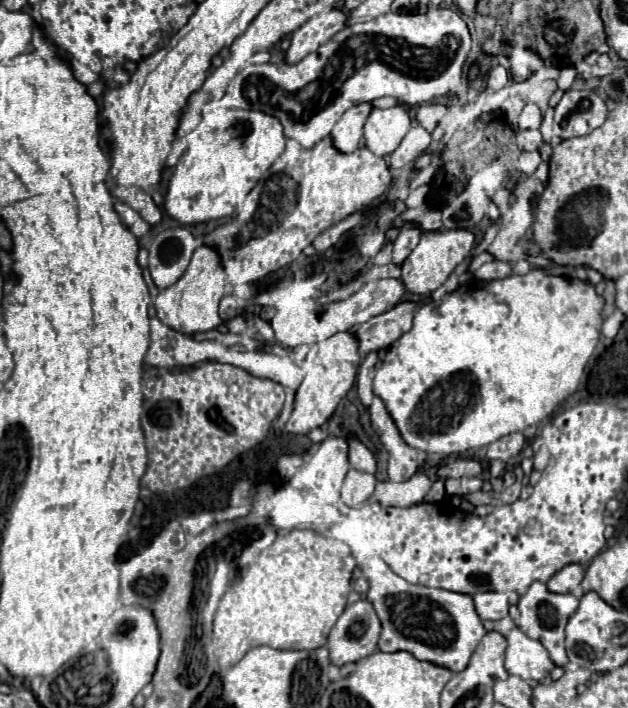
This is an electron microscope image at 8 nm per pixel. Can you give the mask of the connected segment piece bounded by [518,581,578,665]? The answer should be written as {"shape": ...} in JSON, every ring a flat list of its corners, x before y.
{"shape":[[534,583,520,599,518,599,518,609,520,609,520,621,518,627,532,639,538,639,546,651,550,653,552,661,556,665,564,665,568,661,566,649,564,649,564,627,568,621,568,615,576,611,578,599,572,593,552,593,548,591,546,583]]}

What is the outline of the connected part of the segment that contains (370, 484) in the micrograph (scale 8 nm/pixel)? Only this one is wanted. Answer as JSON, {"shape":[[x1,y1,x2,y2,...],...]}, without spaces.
{"shape":[[350,469,346,475,346,481,342,485,342,501,348,505,348,499,352,501,366,501,372,495,376,479,368,473,360,473,356,469]]}

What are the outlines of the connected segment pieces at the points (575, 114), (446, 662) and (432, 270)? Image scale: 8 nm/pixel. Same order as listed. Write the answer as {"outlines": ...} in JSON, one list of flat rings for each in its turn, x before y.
{"outlines":[[[570,89,564,93,554,113,554,135,570,139,588,135,606,121,608,107,592,89]],[[370,557,366,563,362,563,364,575,370,583,366,597,376,607,376,613,384,627,378,647,382,651,406,649,412,651,418,659,434,661,454,671,464,669,472,651,478,647,480,639,486,633,482,619,474,611,472,597,468,593,454,593,432,587,412,587,390,569,382,571,380,567,382,563,378,557]],[[440,229,440,231,424,231,416,249,402,263,402,281,410,293,428,295,438,289,450,273,466,259,466,253,474,247,476,237,468,229]]]}

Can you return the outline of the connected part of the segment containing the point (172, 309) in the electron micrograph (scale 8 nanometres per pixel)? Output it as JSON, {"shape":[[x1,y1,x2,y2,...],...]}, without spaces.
{"shape":[[202,243,194,251,190,265,188,265,186,273,182,275,182,279,176,281,172,287,162,289,156,295,156,301,154,301,156,317,164,325,168,325,180,333,186,333,186,335,216,329,222,323,220,313,218,313,218,305,220,305,222,295,226,293,226,287,228,287,228,281,226,281,220,253,214,247,208,247,206,243]]}

